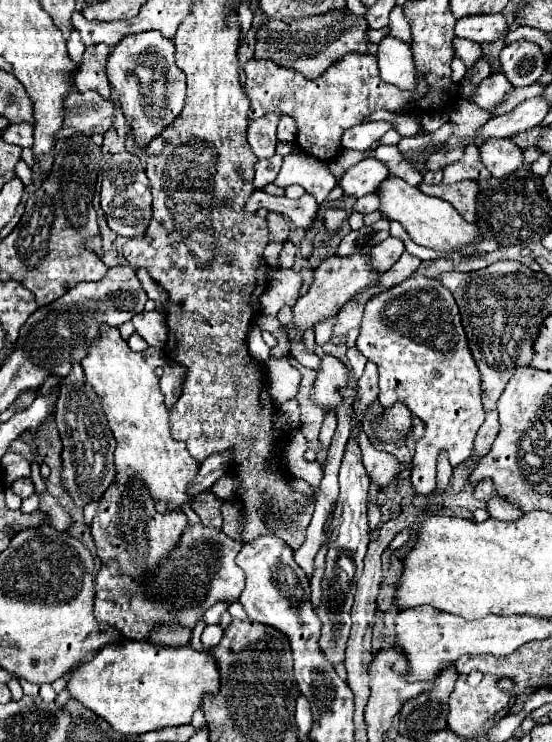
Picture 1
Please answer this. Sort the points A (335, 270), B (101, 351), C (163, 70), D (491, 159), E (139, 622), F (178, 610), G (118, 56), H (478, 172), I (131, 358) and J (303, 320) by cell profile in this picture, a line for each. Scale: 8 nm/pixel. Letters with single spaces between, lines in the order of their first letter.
A J
B I
C G
D
E F
H

